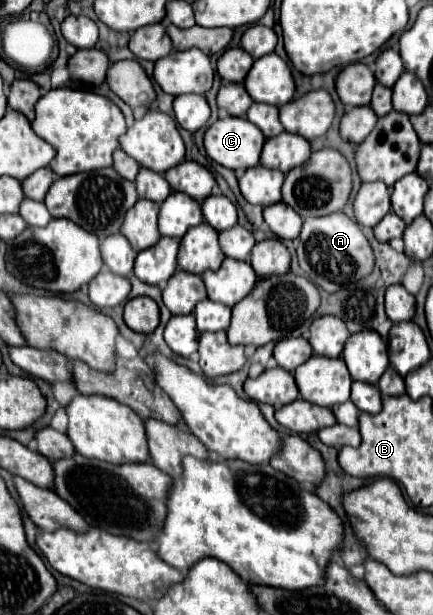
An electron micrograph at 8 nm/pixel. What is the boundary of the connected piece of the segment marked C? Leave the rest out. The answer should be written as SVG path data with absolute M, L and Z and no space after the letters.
M219 118L205 132L207 156L231 170L257 166L263 144L263 134L247 118Z

